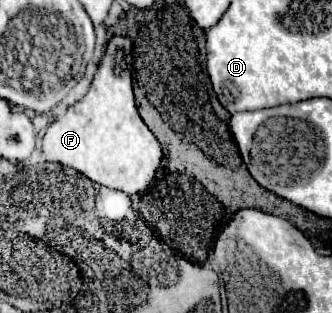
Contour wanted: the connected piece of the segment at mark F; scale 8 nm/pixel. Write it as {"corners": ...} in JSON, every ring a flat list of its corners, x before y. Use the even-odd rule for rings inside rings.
{"corners":[[113,36,107,42,89,92,69,106,61,118,49,124,43,136,43,154,49,162,75,168,101,186,115,188,125,194,139,194,153,184,163,152,135,108,131,50,133,42,125,36]]}

